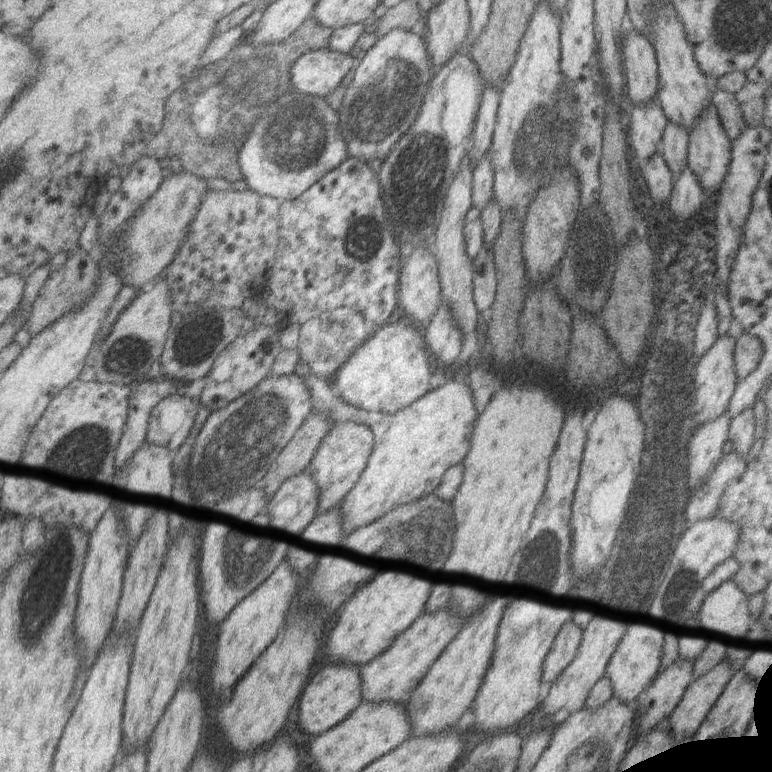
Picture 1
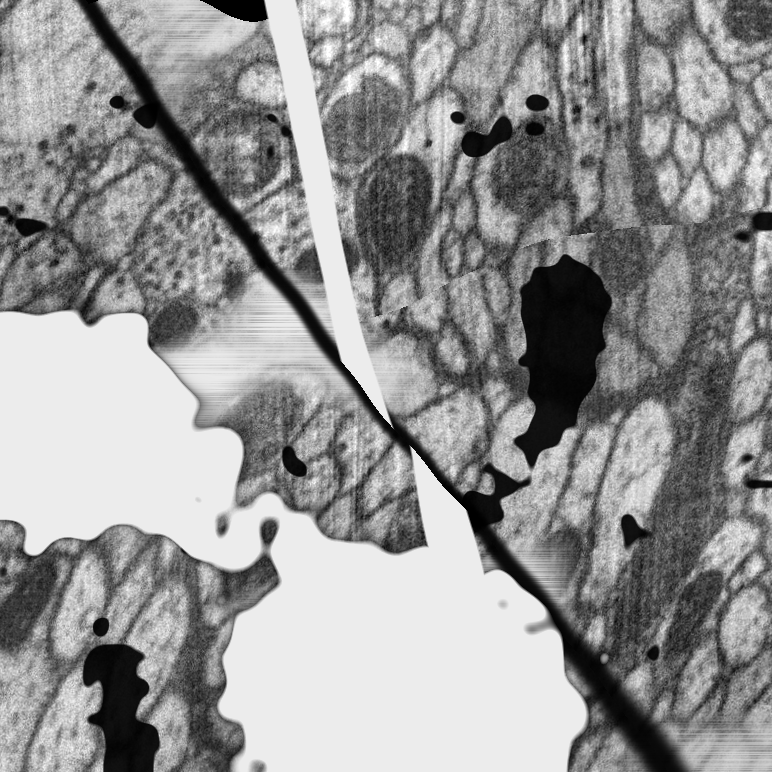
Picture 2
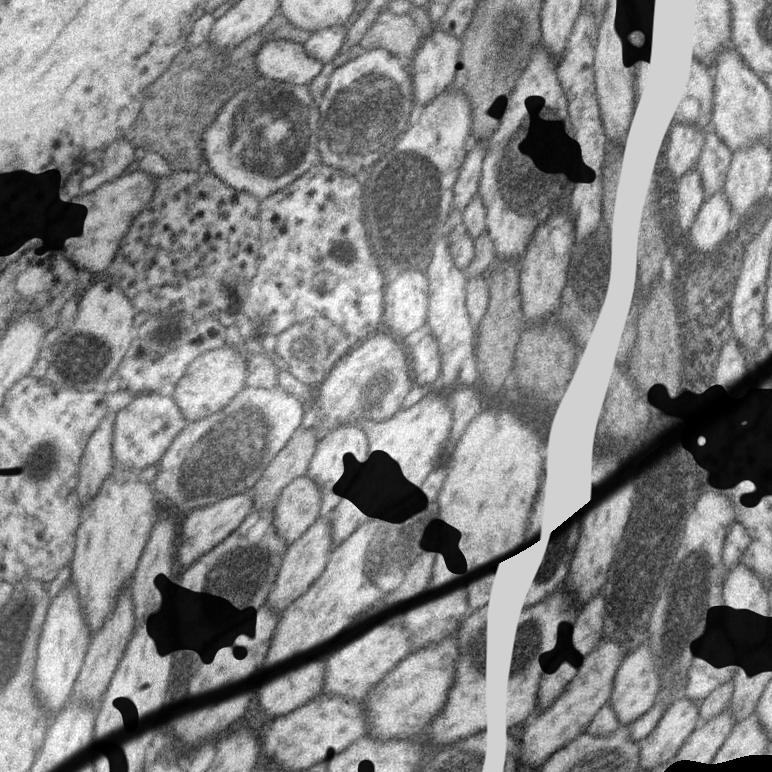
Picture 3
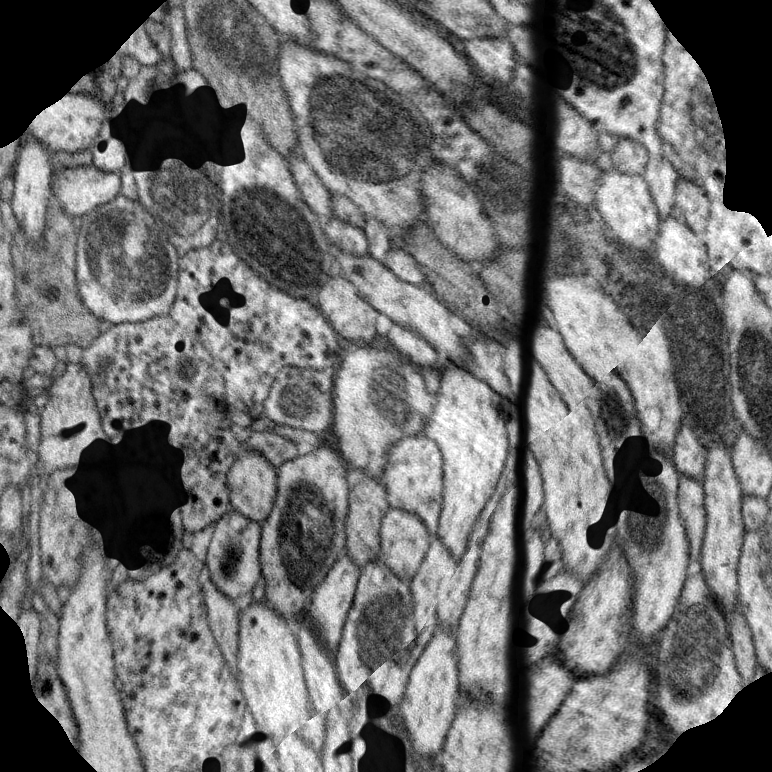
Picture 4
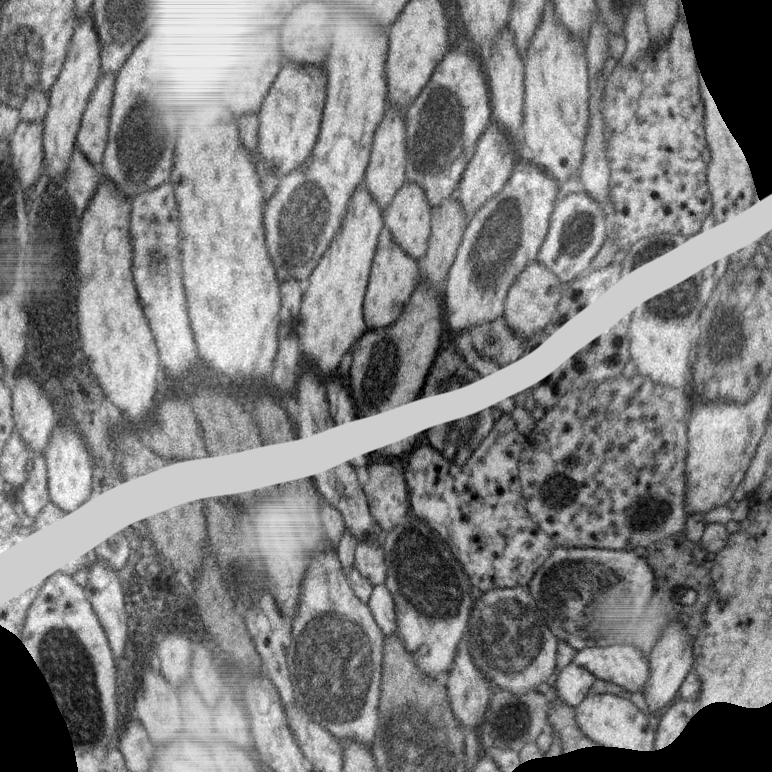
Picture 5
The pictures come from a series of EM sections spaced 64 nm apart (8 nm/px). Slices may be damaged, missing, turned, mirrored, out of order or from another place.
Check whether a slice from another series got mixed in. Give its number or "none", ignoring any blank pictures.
none

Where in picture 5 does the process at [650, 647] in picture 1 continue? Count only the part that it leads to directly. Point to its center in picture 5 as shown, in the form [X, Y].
[27, 155]

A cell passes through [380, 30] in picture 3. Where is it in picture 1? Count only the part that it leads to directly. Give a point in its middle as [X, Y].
[406, 15]

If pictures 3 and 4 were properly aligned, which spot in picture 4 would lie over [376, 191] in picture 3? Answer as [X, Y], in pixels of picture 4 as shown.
[240, 239]

